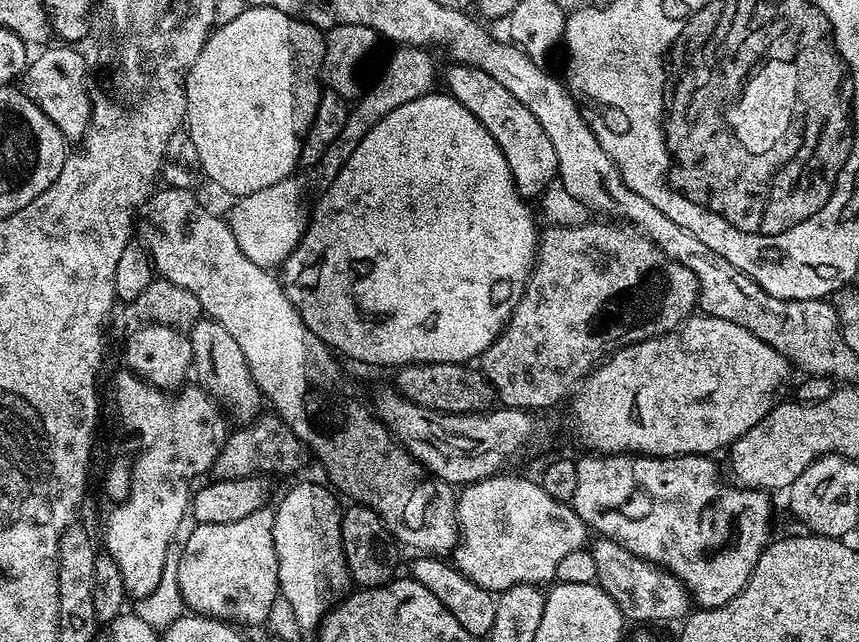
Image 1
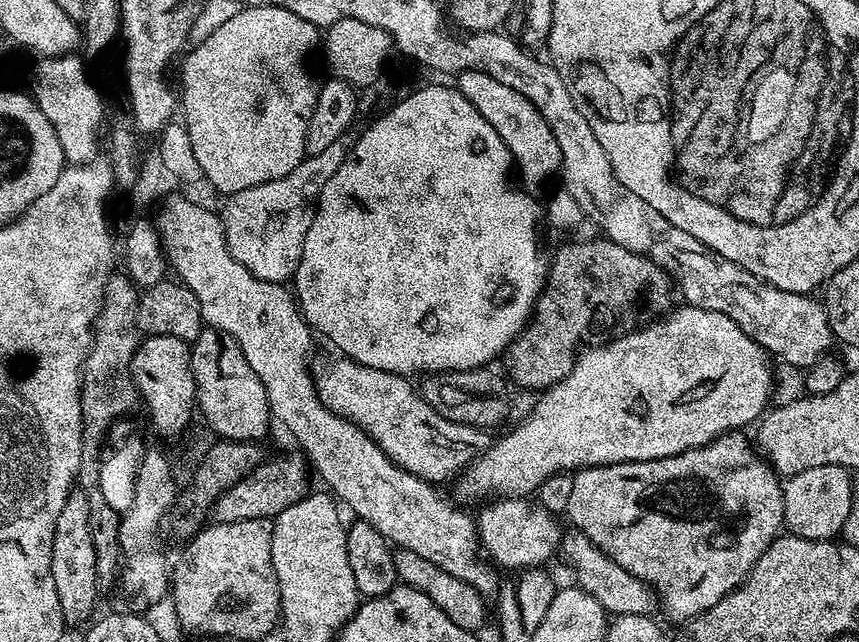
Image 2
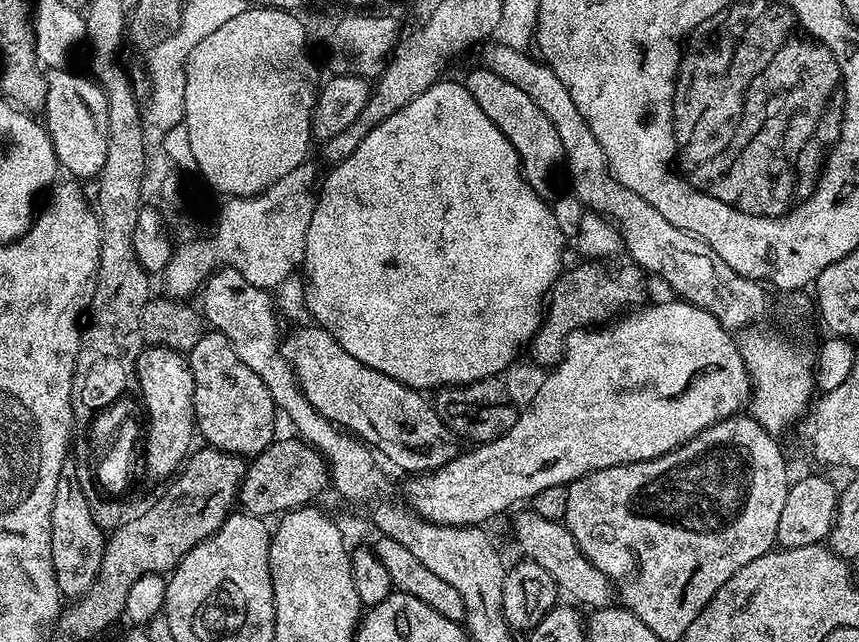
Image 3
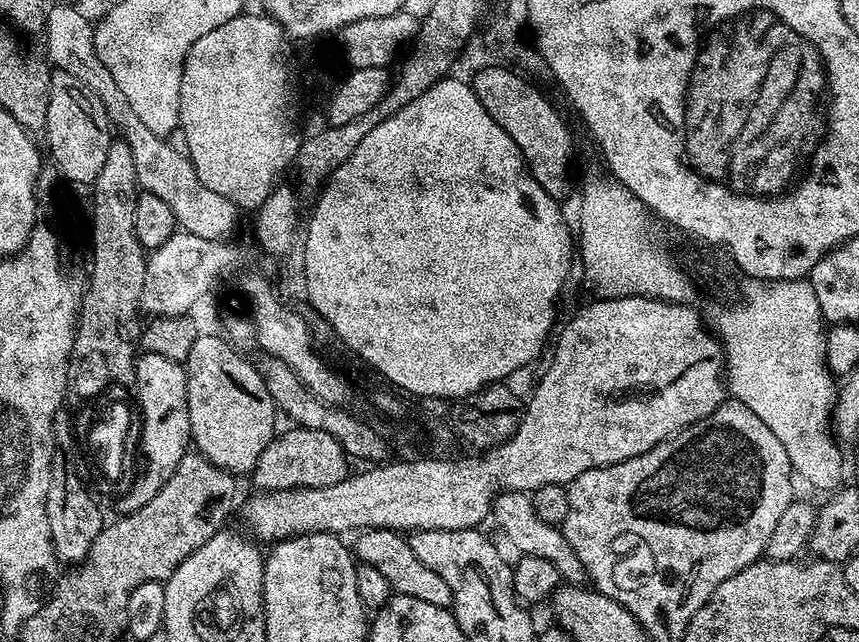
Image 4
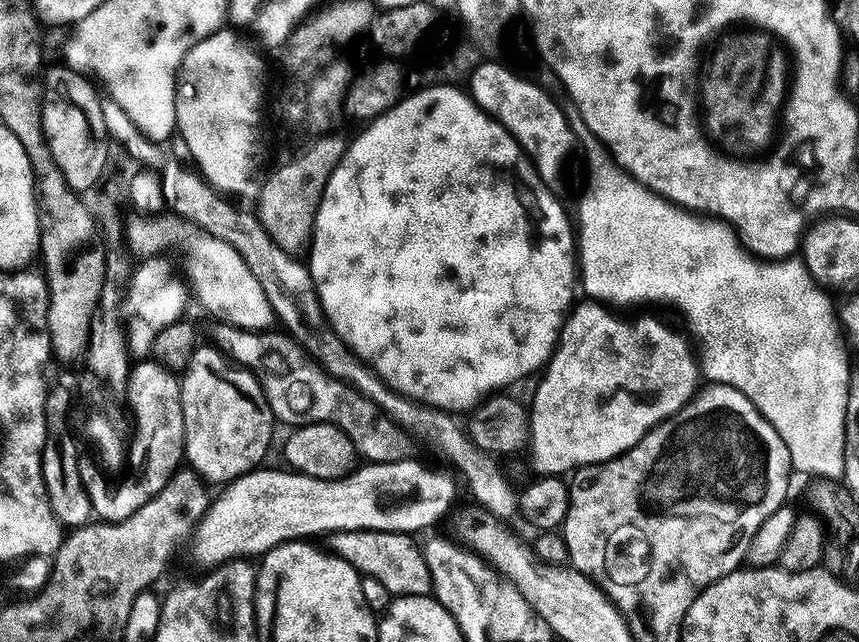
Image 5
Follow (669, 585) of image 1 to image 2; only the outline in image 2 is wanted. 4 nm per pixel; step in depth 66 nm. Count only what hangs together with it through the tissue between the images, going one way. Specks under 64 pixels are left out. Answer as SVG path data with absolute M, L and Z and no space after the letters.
M575 530L565 531L561 535L558 552L561 557L564 555L565 562L572 567L572 572L576 575L575 583L580 589L590 594L590 598L594 598L594 602L598 602L598 606L602 606L605 612L613 617L626 614L646 616L653 611L652 607L657 607L658 600L652 589L638 578L634 578L634 574L622 570L622 566L618 566L614 558L594 546L594 542L586 538L586 534Z

